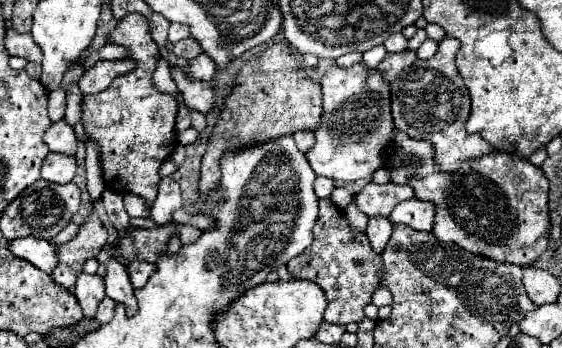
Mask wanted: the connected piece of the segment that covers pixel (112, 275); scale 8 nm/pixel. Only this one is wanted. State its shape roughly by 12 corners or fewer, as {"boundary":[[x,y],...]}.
{"boundary":[[102,250],[96,256],[106,264],[106,296],[126,306],[134,316],[134,288],[124,264]]}

